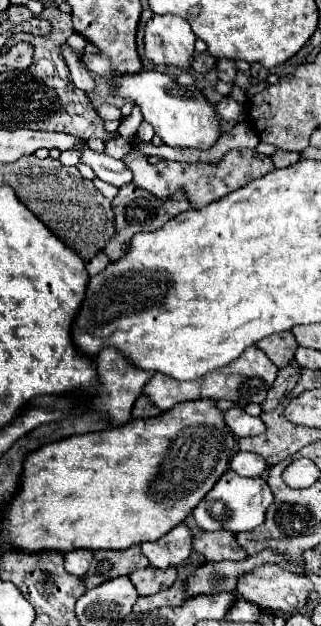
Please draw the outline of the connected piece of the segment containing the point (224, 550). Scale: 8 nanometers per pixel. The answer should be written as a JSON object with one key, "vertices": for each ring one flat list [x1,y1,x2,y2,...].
{"vertices":[[199,532,193,538,193,550,205,556,209,562,247,558,247,552,239,548,235,534,231,532]]}

